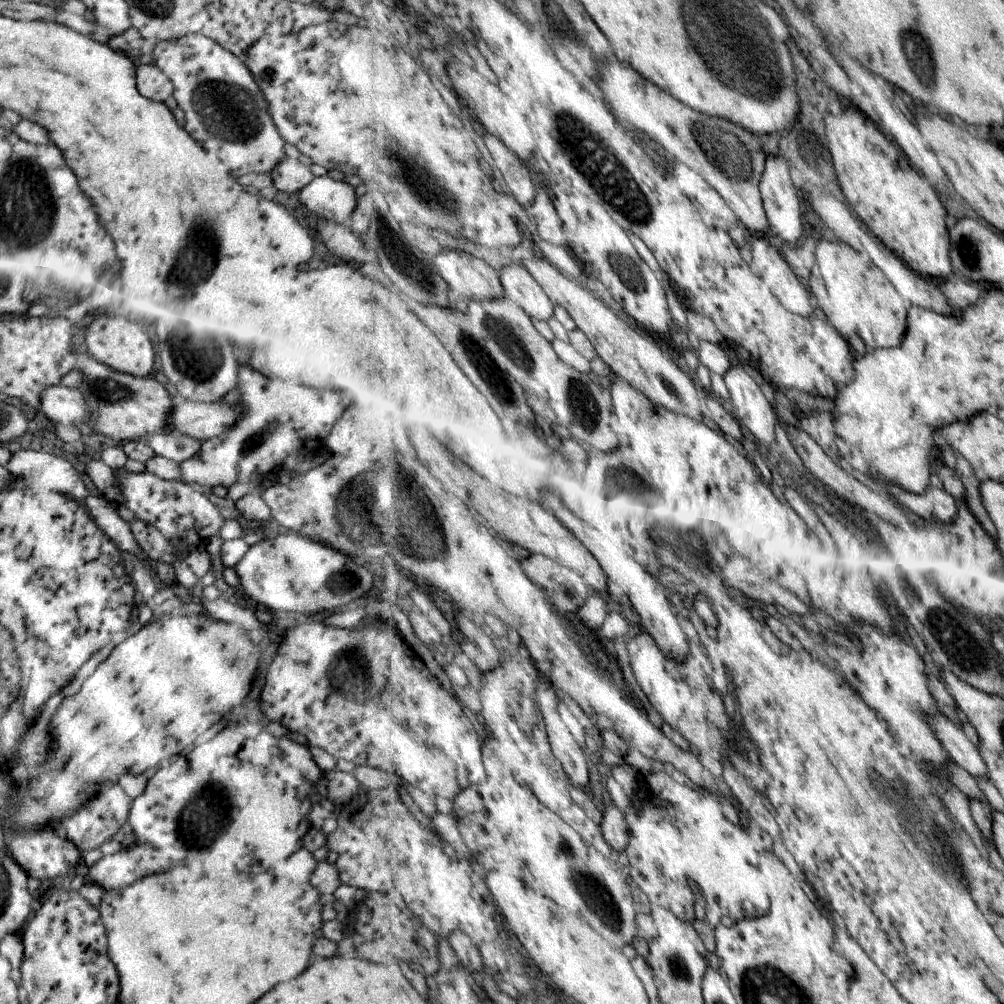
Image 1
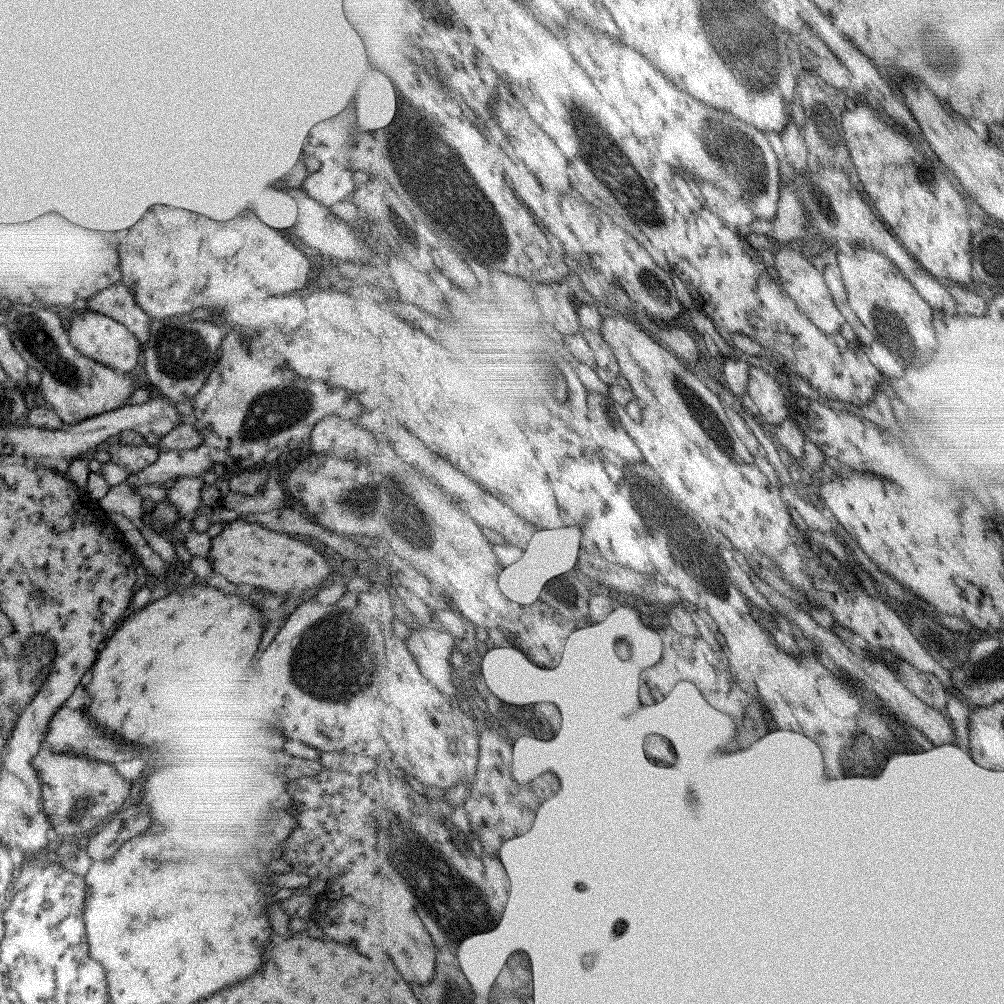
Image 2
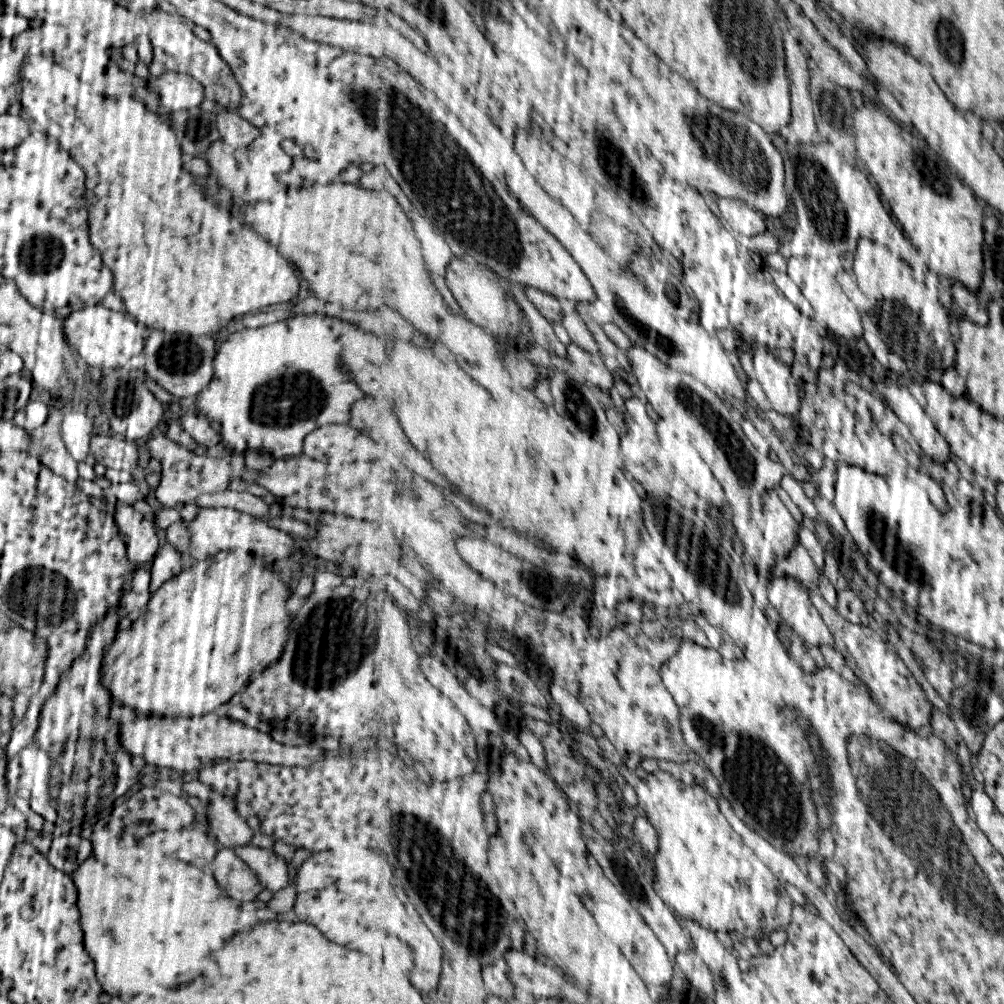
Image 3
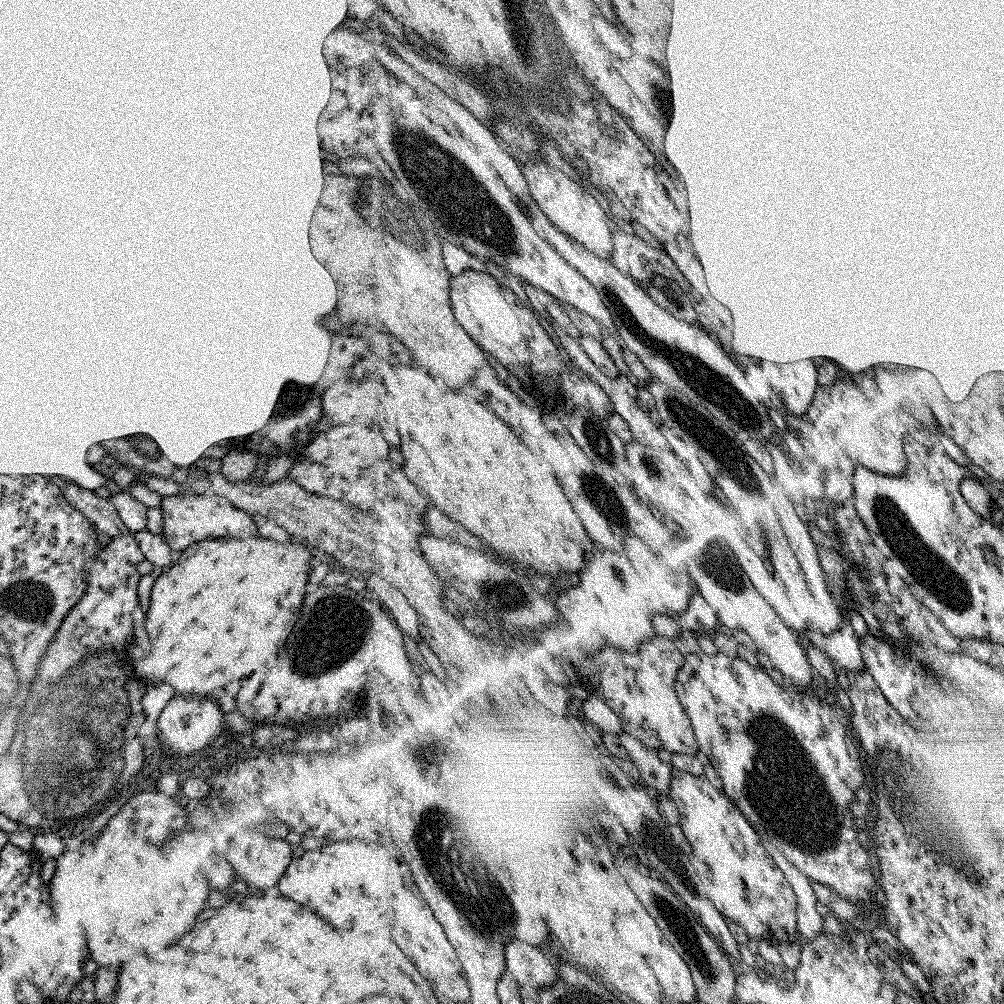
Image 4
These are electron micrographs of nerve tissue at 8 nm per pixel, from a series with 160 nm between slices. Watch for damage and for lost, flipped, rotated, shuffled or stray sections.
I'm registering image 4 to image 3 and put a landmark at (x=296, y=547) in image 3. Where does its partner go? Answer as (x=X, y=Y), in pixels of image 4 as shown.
(x=290, y=551)

